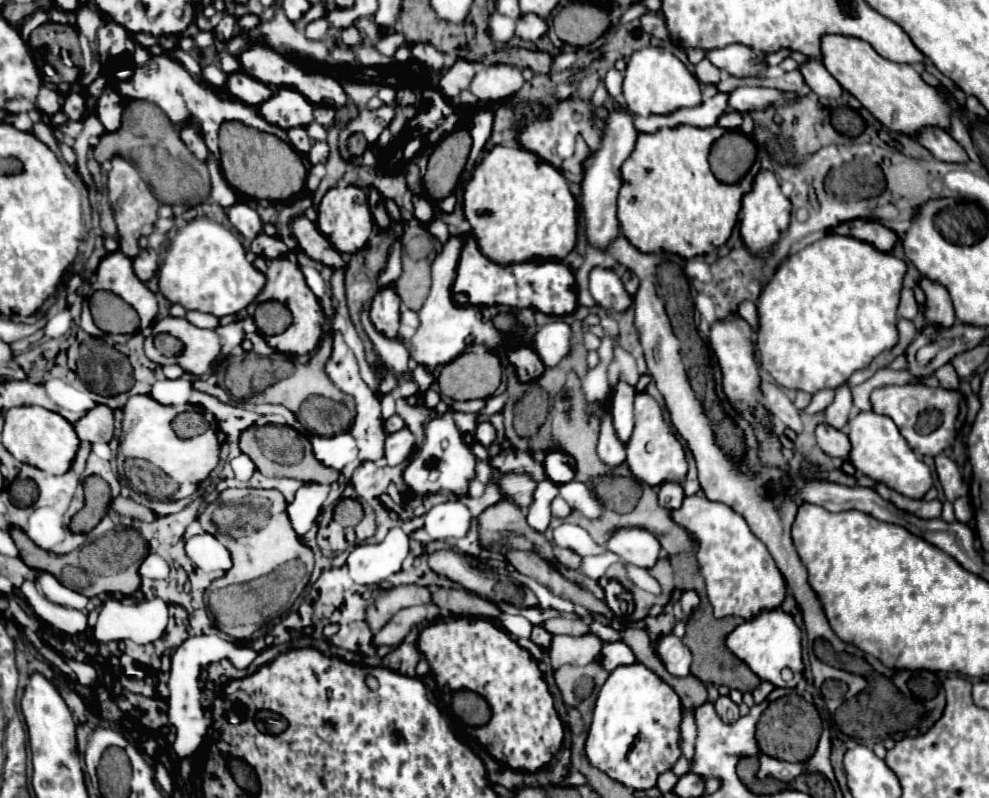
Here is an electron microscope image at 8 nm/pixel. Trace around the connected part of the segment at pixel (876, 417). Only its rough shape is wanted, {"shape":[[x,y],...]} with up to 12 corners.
{"shape":[[889,416],[849,420],[849,460],[909,498],[933,486]]}

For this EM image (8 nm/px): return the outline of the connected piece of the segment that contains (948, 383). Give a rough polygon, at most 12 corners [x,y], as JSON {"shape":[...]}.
{"shape":[[951,363],[939,368],[934,376],[948,390],[958,390],[960,379]]}

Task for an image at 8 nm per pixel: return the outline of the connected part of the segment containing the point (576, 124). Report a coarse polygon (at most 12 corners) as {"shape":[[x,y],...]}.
{"shape":[[565,100],[549,118],[523,124],[519,144],[555,168],[573,156],[577,134],[599,148],[589,102]]}

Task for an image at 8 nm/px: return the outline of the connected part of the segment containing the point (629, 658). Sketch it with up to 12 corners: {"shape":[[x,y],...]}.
{"shape":[[623,640],[607,642],[599,660],[607,672],[633,664],[633,650]]}

